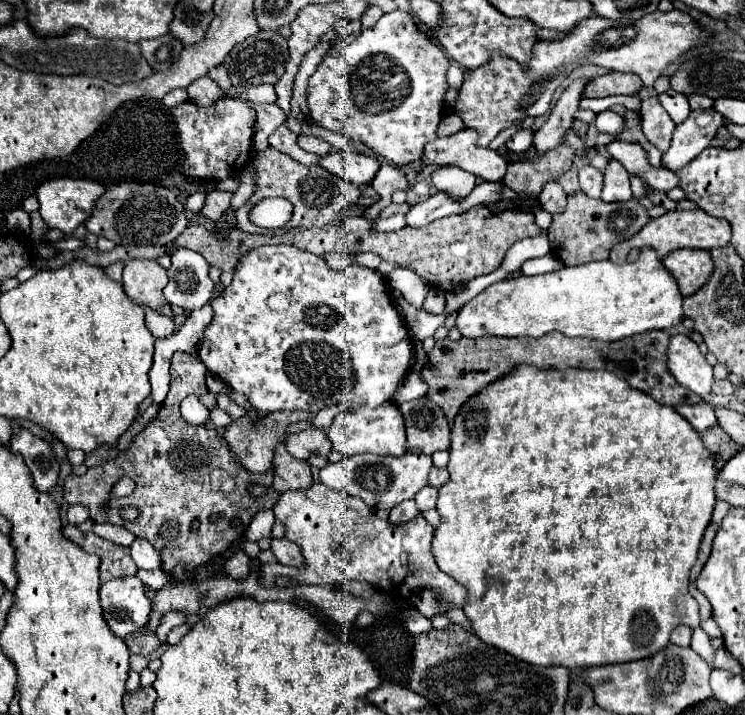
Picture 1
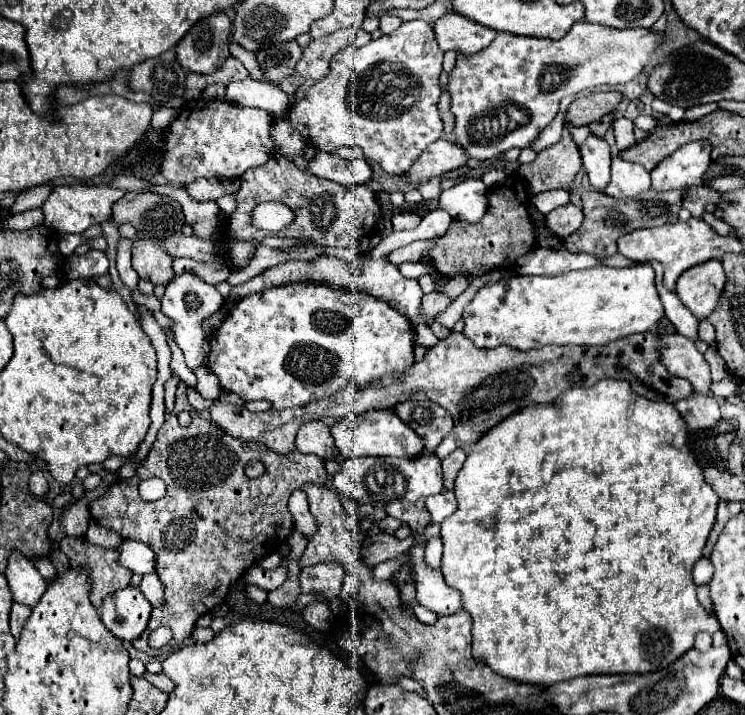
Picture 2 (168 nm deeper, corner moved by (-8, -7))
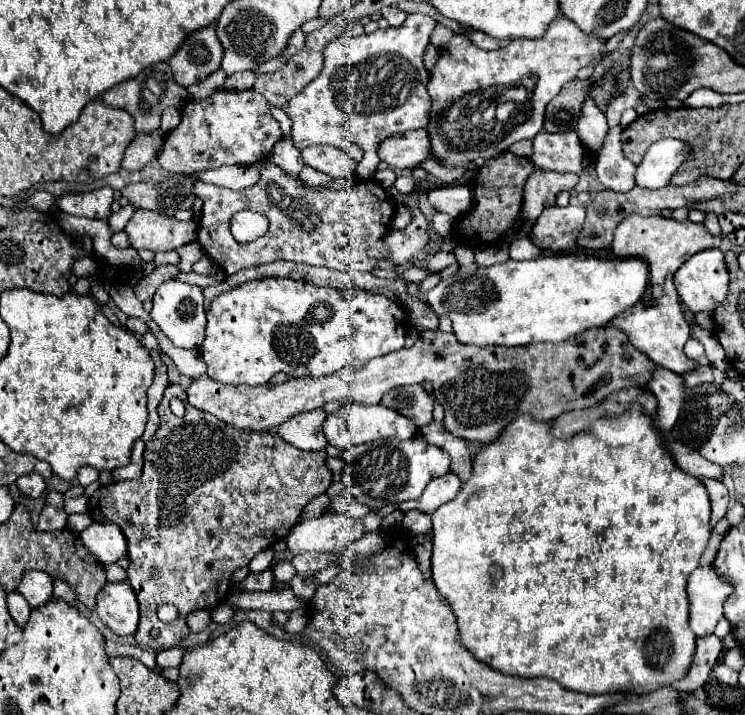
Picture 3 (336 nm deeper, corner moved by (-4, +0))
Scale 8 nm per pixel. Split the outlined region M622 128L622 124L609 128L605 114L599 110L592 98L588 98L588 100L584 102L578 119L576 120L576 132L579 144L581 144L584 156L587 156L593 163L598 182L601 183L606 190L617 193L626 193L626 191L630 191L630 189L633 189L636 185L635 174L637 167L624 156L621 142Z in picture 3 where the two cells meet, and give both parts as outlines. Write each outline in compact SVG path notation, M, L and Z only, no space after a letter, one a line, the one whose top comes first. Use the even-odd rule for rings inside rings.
M588 98L576 120L576 132L584 156L587 156L592 163L600 156L609 129L605 114L599 110L594 99Z
M622 124L613 126L606 133L604 147L593 163L596 177L606 190L626 193L636 185L636 165L626 159L622 150Z

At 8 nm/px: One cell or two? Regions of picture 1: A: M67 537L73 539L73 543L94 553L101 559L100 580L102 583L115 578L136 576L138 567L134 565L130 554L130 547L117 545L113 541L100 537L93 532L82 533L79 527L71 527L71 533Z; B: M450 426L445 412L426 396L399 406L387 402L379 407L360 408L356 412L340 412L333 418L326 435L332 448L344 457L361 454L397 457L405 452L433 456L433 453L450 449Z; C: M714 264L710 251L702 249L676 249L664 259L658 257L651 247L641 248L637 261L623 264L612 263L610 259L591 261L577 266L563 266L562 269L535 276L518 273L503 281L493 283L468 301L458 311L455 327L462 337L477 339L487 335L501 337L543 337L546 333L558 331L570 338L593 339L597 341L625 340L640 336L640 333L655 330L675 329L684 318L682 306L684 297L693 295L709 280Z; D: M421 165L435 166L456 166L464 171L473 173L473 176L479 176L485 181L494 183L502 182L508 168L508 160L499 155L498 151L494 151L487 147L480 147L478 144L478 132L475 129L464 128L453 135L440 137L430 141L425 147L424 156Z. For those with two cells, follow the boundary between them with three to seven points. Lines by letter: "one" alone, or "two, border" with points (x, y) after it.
A: one
B: two, border (399, 406), (405, 429), (405, 444), (408, 451)
C: two, border (662, 259), (662, 263), (674, 277), (683, 298)
D: one

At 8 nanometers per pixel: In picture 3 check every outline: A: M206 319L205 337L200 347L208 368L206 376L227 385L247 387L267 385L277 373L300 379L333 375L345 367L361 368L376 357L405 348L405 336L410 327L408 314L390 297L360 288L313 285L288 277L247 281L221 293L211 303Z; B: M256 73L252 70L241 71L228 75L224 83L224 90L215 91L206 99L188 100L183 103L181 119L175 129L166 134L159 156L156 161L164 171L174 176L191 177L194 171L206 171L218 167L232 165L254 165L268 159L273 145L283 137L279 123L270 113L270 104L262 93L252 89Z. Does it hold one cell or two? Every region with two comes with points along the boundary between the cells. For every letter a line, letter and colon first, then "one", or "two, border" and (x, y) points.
A: one
B: two, border (251, 89), (237, 90), (224, 90)

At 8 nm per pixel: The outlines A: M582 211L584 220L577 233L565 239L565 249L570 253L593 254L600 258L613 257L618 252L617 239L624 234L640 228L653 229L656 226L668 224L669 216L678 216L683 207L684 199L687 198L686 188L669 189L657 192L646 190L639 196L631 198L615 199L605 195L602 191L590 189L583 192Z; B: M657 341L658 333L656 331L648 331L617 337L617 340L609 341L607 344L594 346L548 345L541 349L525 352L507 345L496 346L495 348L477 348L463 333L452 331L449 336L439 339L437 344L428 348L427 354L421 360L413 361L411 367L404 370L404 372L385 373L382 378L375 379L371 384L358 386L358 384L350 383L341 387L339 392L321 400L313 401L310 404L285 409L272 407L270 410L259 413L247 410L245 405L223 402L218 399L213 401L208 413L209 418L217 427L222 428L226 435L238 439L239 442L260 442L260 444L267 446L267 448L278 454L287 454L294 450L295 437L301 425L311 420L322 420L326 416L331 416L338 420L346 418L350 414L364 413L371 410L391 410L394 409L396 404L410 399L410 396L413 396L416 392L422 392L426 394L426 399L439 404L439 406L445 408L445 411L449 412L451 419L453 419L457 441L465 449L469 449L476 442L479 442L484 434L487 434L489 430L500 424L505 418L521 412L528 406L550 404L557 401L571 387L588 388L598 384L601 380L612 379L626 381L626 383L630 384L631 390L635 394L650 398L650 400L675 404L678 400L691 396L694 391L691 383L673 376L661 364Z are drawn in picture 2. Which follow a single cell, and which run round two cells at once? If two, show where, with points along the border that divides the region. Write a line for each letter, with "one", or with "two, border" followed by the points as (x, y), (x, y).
A: one
B: one

